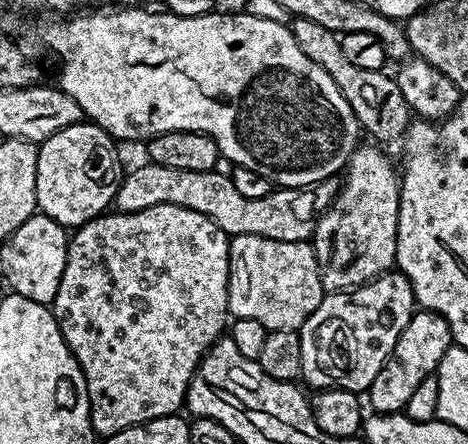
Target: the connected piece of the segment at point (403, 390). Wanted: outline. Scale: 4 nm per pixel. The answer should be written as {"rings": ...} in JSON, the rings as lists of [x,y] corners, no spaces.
{"rings":[[[428,310],[414,311],[413,317],[399,334],[393,352],[385,365],[375,374],[371,386],[367,390],[369,404],[374,413],[401,412],[407,398],[415,391],[419,382],[430,379],[441,364],[443,354],[451,346],[451,337],[447,322],[438,312]]]}

